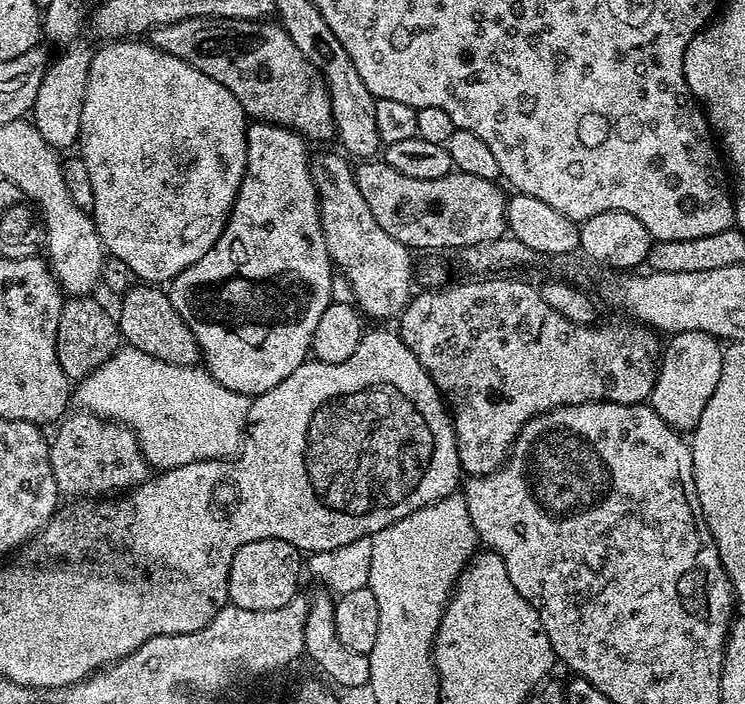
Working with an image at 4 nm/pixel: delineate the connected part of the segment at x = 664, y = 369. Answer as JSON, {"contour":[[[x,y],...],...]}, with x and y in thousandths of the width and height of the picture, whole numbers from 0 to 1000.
{"contour":[[[945,470],[906,472],[895,482],[872,564],[875,581],[889,599],[914,616],[928,615],[937,605],[937,594],[942,594],[942,582],[948,582],[948,571],[953,571],[964,548],[964,537],[969,537],[969,506],[965,482]]]}

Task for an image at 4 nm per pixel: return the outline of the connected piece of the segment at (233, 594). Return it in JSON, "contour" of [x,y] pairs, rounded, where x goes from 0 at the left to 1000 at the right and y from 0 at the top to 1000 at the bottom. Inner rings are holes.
{"contour":[[[376,764],[330,770],[330,776],[314,787],[314,798],[309,798],[305,851],[310,862],[325,866],[373,866],[404,839],[403,807],[405,813],[405,786],[389,776],[389,770]]]}

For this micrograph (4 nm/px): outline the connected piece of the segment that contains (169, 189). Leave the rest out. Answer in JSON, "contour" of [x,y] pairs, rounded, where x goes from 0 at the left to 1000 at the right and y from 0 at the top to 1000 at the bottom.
{"contour":[[[173,54],[154,60],[141,61],[140,68],[129,68],[123,75],[121,102],[115,116],[115,139],[110,145],[110,173],[107,175],[107,196],[105,200],[105,220],[115,230],[115,241],[121,241],[121,260],[125,263],[126,293],[122,308],[129,315],[134,341],[141,349],[141,357],[150,362],[168,381],[179,384],[184,391],[189,388],[189,376],[177,371],[158,348],[150,342],[150,335],[188,335],[196,332],[196,349],[200,361],[208,368],[208,378],[215,382],[216,402],[230,402],[247,382],[266,372],[271,361],[282,355],[282,349],[297,335],[297,328],[306,317],[306,307],[311,303],[313,288],[318,281],[319,270],[323,267],[325,253],[330,236],[330,202],[333,200],[334,172],[328,163],[325,151],[298,116],[287,116],[277,105],[260,99],[244,82],[234,82],[234,77],[223,77],[216,68],[208,68],[203,60],[195,60],[188,54]]]}

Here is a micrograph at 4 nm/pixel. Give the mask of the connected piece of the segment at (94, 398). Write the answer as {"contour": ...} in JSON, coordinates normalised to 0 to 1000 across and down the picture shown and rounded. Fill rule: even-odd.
{"contour":[[[170,491],[162,493],[154,506],[101,547],[99,568],[107,572],[103,575],[111,584],[125,591],[169,604],[181,616],[204,668],[238,665],[272,653],[303,653],[315,648],[328,629],[336,572],[334,564],[299,551],[272,520],[230,518],[228,514],[217,514],[217,509],[205,509],[201,503],[191,503],[191,497]]]}

